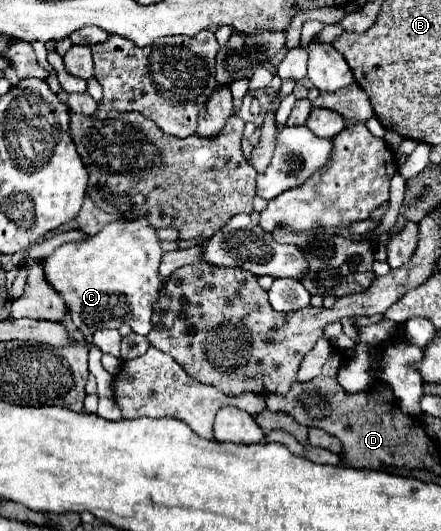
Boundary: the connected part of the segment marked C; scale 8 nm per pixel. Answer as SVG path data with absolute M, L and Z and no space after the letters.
M138 218L134 222L110 222L106 224L98 234L88 236L84 242L66 242L58 246L52 256L42 260L44 266L44 278L46 282L64 298L68 314L72 316L74 326L84 334L86 340L92 340L92 334L98 328L120 328L124 322L132 326L136 334L146 336L152 328L152 304L156 302L156 296L164 288L158 266L162 260L162 248L160 240L156 236L156 230L148 226L144 218Z

